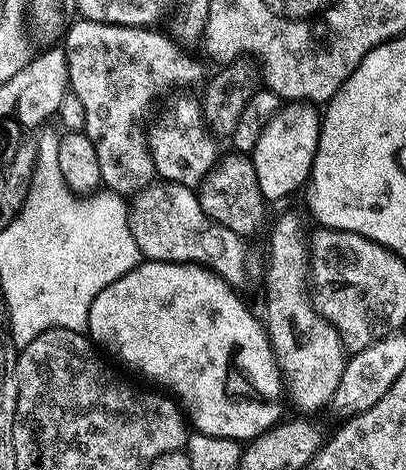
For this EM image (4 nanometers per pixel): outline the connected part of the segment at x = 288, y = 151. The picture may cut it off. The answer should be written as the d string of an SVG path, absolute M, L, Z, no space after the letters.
M287 102L278 110L276 117L268 121L264 133L260 133L260 141L256 141L252 158L263 199L286 199L293 191L298 191L301 187L303 190L307 186L318 148L320 115L314 111L317 110L309 103Z

